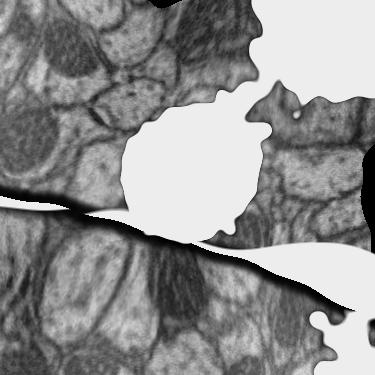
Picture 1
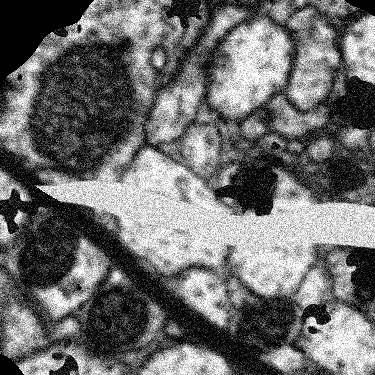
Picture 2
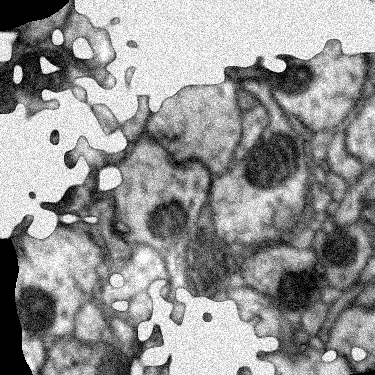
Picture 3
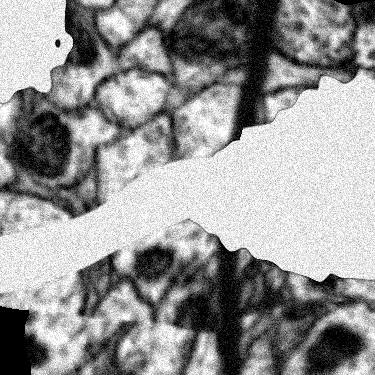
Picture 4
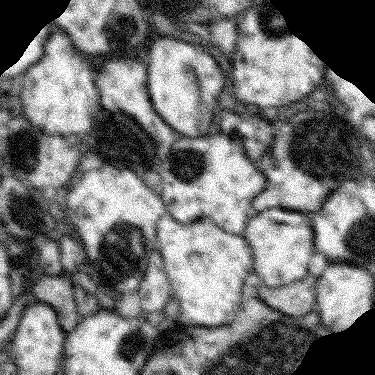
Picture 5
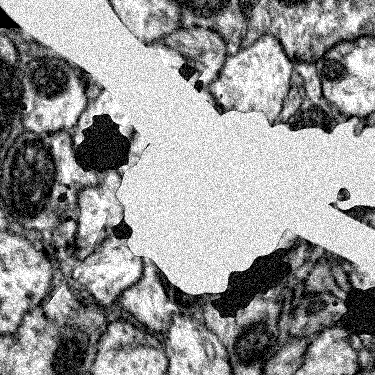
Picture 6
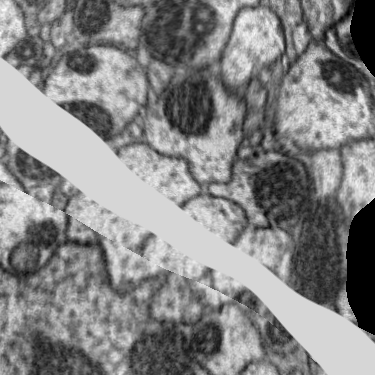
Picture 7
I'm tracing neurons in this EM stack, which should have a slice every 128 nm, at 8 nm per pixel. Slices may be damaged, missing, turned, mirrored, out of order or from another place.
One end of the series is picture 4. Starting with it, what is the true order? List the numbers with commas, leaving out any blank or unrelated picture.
4, 2, 1, 5, 3, 6, 7

